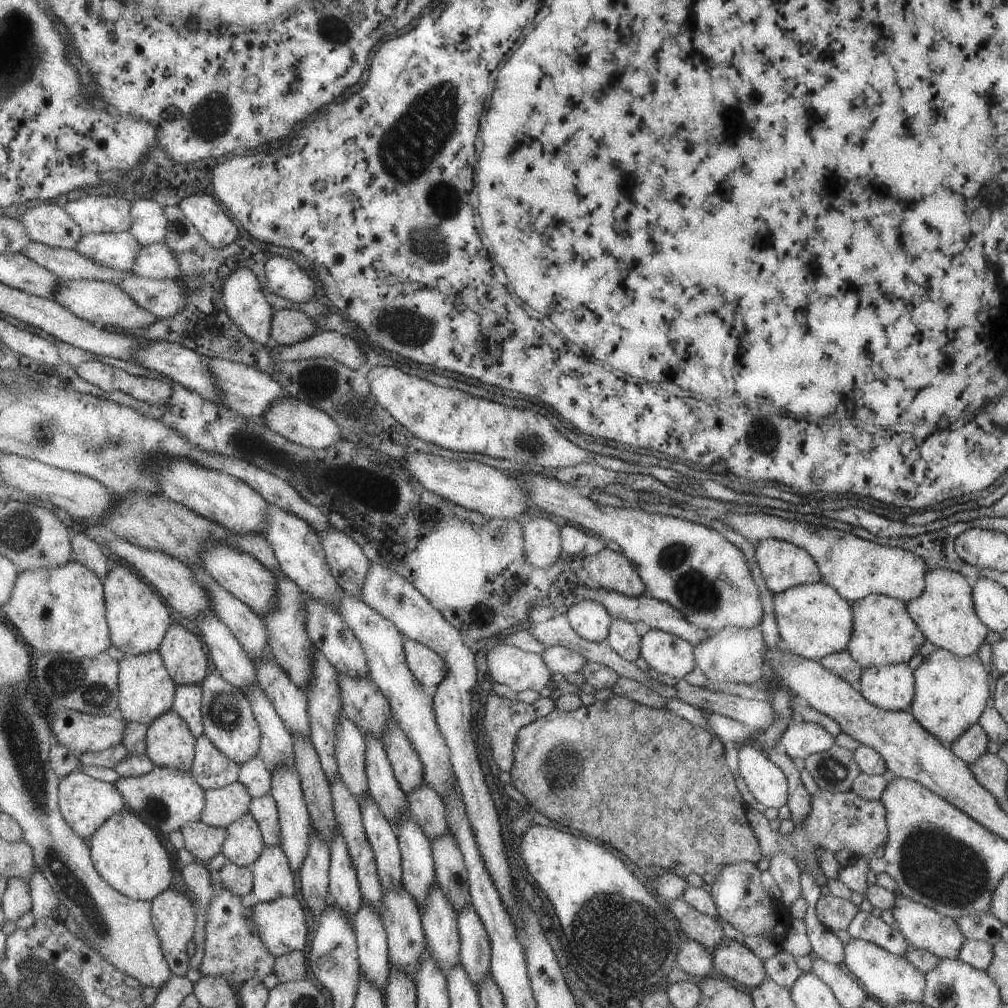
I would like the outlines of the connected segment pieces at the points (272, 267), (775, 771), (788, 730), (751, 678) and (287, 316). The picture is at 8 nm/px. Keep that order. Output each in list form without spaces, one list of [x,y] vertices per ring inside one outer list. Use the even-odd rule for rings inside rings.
[[[275,256],[267,263],[265,275],[269,290],[278,296],[293,302],[315,299],[315,282],[295,260]]]
[[[758,743],[737,746],[738,776],[743,778],[753,798],[765,808],[777,809],[787,800],[787,779]]]
[[[802,721],[787,725],[780,735],[778,746],[783,746],[789,758],[804,760],[809,754],[829,750],[834,745],[833,739],[834,737],[817,723]]]
[[[758,626],[753,628],[725,627],[712,632],[707,642],[693,647],[695,666],[703,672],[707,681],[727,684],[756,684],[765,679],[763,656],[767,648]]]
[[[296,309],[276,310],[273,315],[272,338],[274,344],[294,345],[313,338],[320,329],[305,312]]]

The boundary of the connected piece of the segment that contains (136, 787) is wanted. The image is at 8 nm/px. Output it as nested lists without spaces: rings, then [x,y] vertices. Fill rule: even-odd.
[[[155,766],[149,774],[137,777],[120,777],[115,782],[119,792],[124,796],[127,806],[141,815],[143,820],[149,818],[153,828],[165,834],[181,830],[189,822],[201,821],[207,801],[205,789],[195,780],[192,771],[185,772],[171,767]]]

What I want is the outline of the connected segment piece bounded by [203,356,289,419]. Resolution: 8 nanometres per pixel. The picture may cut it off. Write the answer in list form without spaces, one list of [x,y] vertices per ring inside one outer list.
[[[203,356],[211,368],[211,372],[217,378],[217,388],[221,390],[221,398],[223,398],[223,405],[226,405],[243,416],[253,418],[262,418],[263,414],[279,400],[288,396],[285,386],[281,386],[280,382],[275,380],[274,376],[269,376],[266,372],[249,366],[241,362],[227,360],[225,358],[212,358]]]

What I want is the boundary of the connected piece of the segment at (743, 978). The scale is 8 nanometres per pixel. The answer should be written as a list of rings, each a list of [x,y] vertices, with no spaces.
[[[723,938],[710,953],[717,974],[731,978],[748,989],[759,986],[767,977],[761,959],[757,958],[740,939]]]

